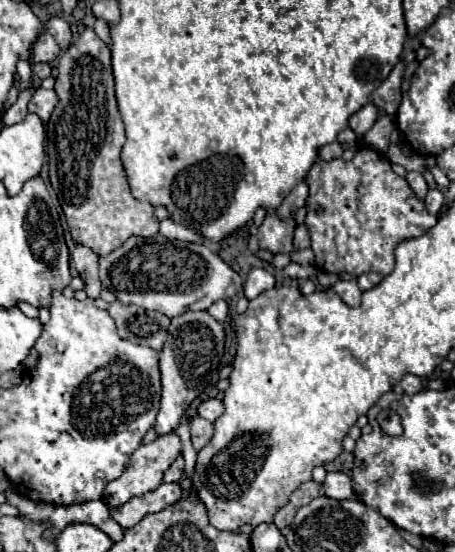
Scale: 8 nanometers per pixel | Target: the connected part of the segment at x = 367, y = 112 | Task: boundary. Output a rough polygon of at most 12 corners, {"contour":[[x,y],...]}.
{"contour":[[366,103],[350,117],[350,129],[362,137],[378,119],[378,107]]}

